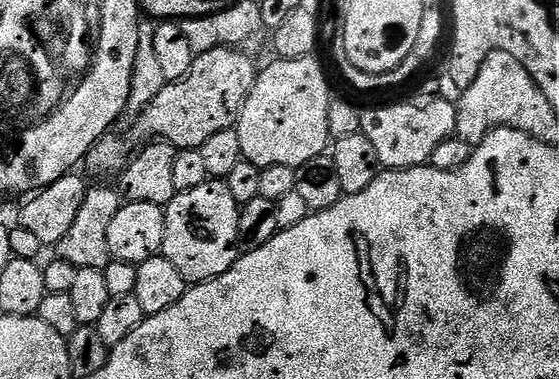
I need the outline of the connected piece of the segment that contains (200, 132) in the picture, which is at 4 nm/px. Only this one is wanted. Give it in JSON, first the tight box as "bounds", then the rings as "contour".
{"bounds":[84,46,259,175],"contour":[[[224,46],[196,55],[188,76],[177,82],[166,82],[163,92],[134,117],[137,119],[129,130],[130,143],[118,132],[110,132],[91,148],[84,165],[93,174],[116,175],[129,163],[135,148],[150,140],[169,142],[178,150],[200,150],[215,132],[234,129],[259,73],[252,60],[241,53],[245,52]]]}

